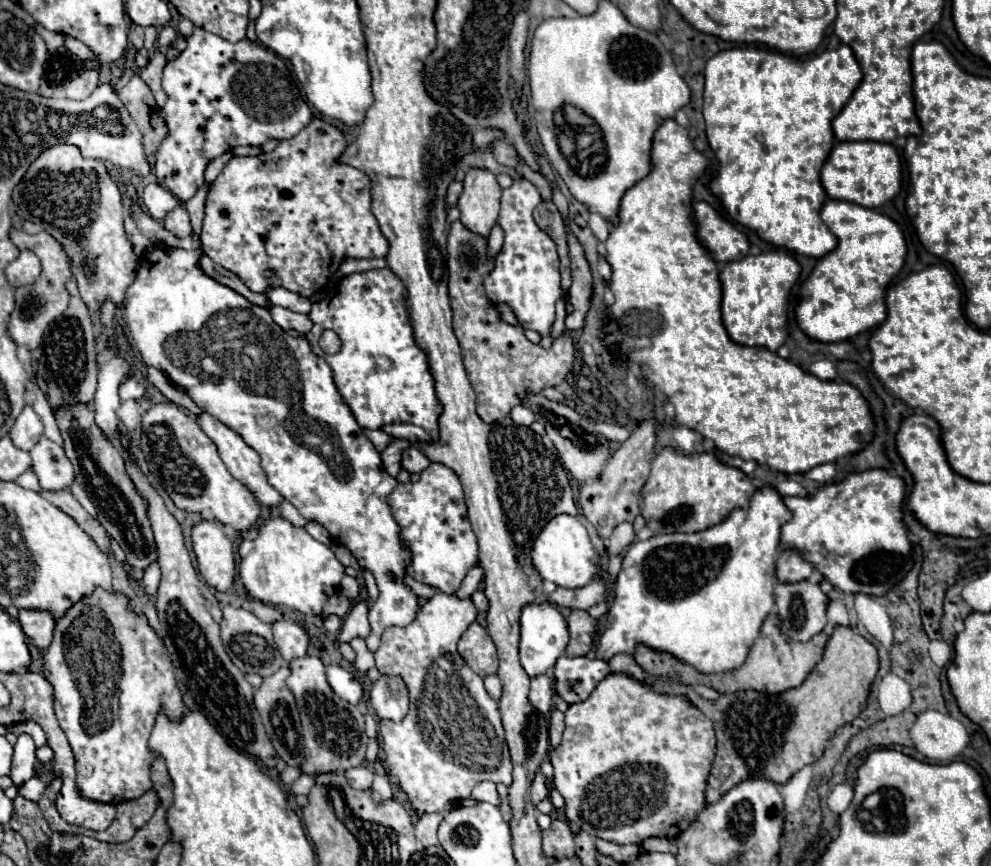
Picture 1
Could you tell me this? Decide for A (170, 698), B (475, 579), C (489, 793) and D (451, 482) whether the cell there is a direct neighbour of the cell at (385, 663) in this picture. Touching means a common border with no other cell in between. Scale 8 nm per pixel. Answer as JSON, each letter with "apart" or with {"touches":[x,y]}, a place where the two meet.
{"A":"apart","B":{"touches":[460,598]},"C":{"touches":[480,783]},"D":{"touches":[445,593]}}

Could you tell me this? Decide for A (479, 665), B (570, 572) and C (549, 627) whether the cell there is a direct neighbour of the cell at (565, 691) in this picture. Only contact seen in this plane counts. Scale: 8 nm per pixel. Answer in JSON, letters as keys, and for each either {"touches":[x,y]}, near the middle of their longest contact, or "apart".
{"A":"apart","B":"apart","C":{"touches":[557,660]}}

